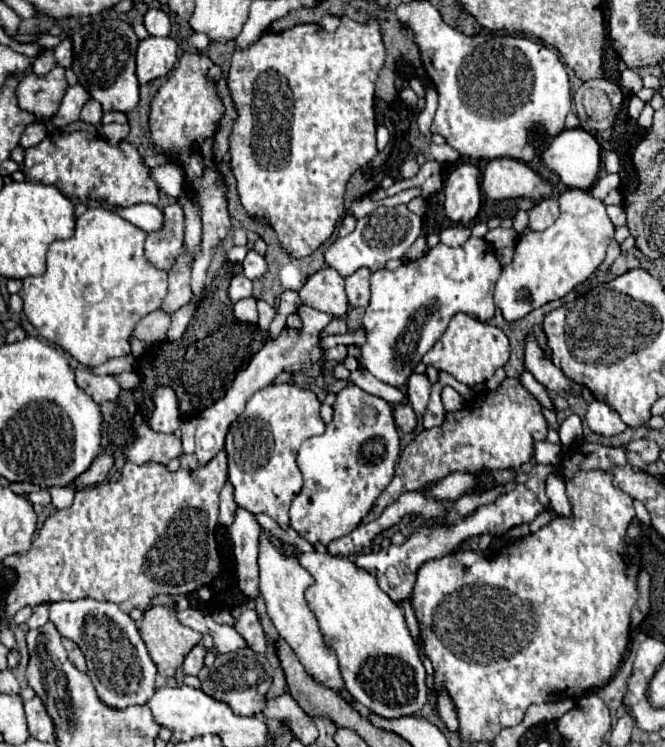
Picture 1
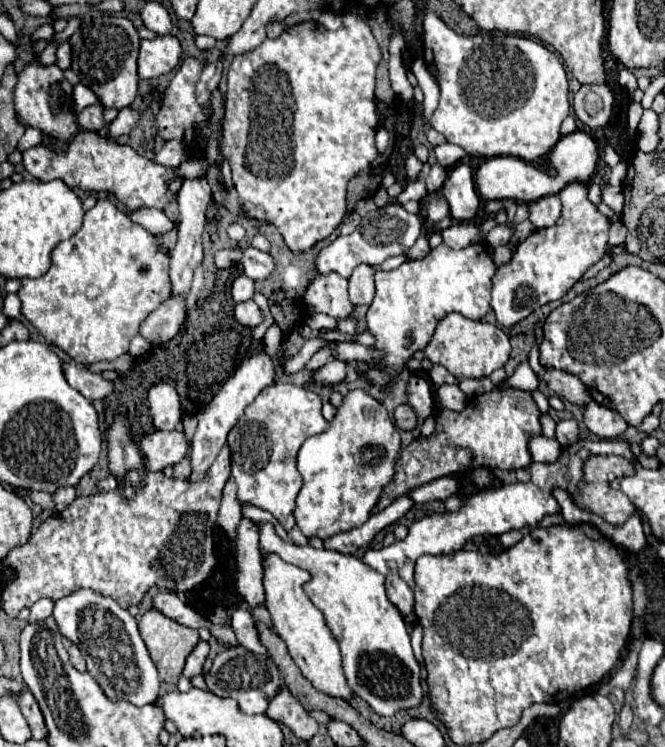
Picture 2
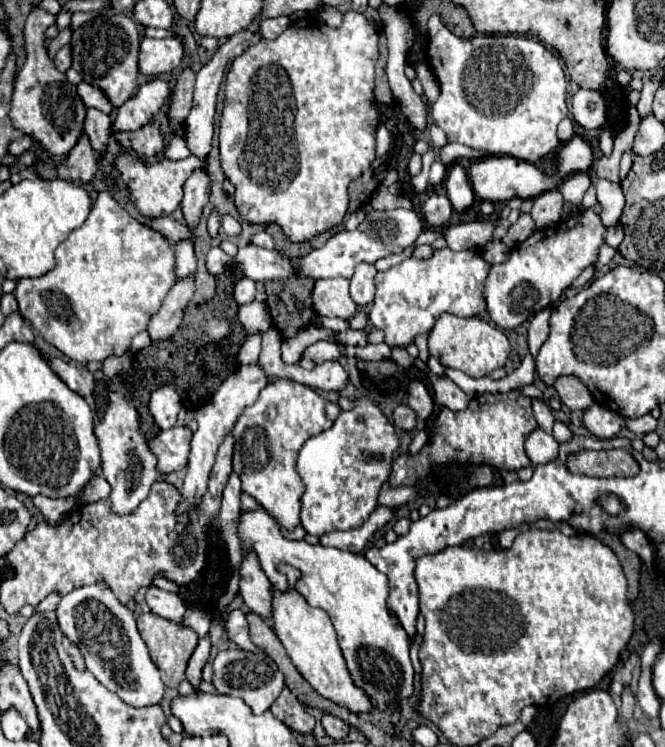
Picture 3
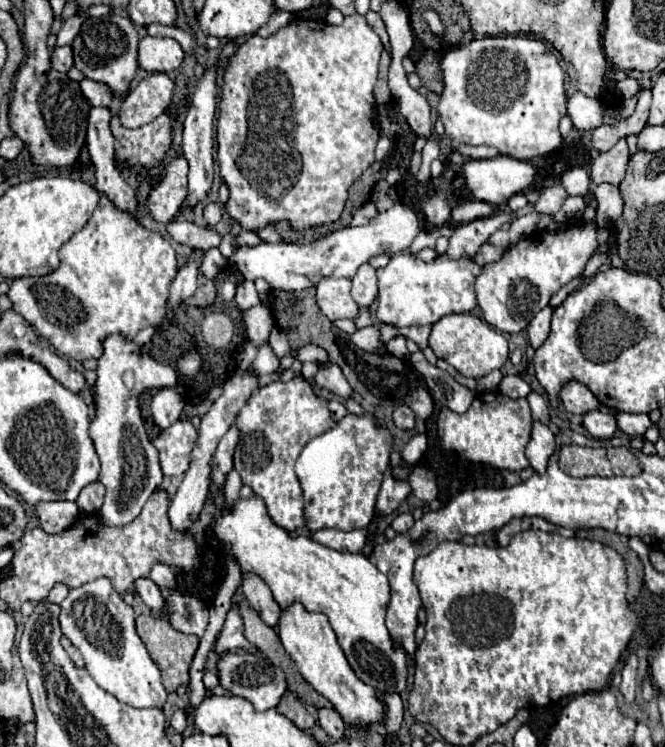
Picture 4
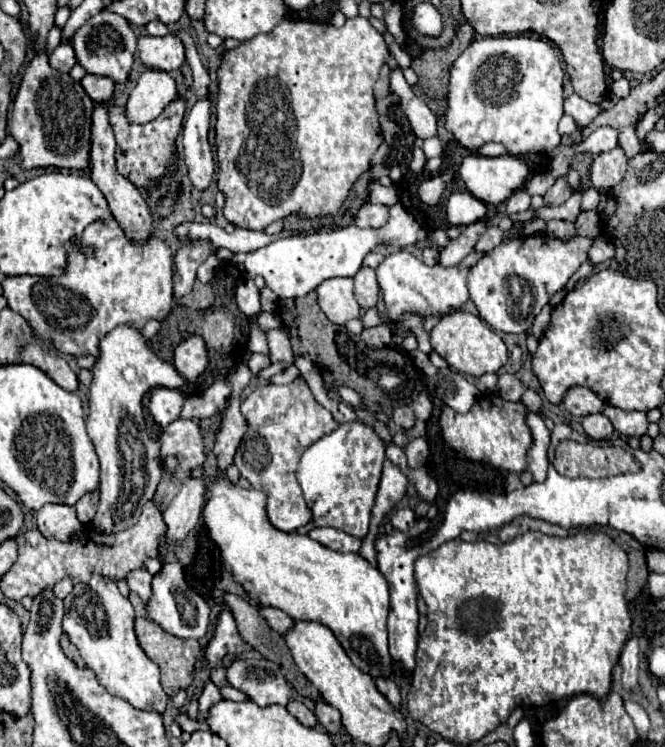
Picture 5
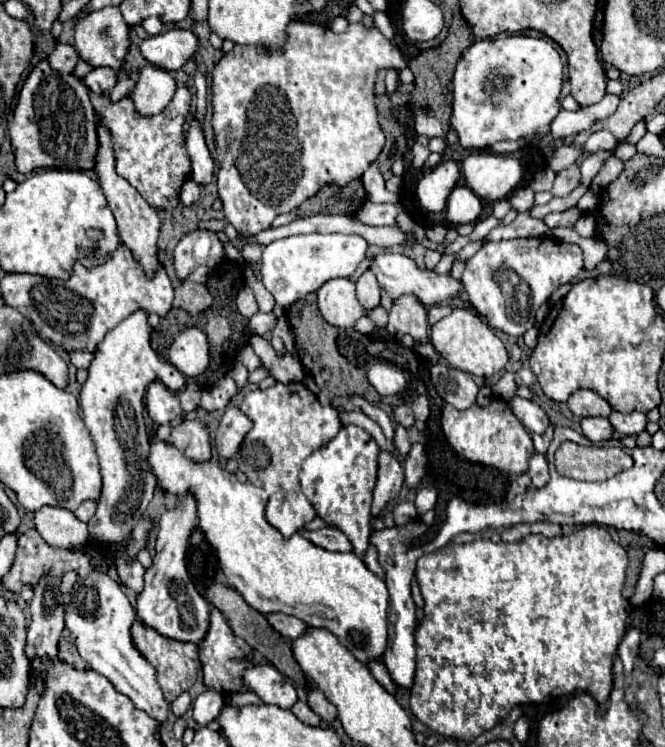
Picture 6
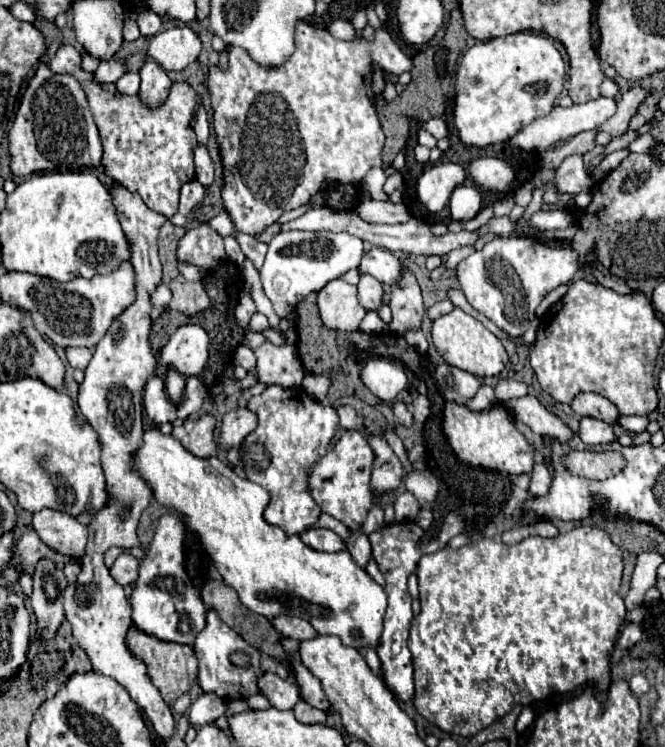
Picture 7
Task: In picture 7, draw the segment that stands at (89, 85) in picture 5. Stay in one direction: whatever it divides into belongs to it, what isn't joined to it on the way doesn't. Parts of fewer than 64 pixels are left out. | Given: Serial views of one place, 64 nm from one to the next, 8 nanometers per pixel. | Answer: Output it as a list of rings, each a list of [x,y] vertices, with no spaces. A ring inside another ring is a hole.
[[[110,58],[102,60],[96,70],[96,82],[116,82],[126,72],[126,60],[124,58]]]

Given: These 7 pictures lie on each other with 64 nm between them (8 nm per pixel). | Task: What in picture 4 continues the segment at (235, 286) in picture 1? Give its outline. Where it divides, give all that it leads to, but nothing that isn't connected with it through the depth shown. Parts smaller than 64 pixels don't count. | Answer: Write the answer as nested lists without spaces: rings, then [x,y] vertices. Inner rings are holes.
[[[244,280],[244,282],[240,282],[238,286],[236,286],[236,304],[238,304],[238,308],[244,312],[244,310],[248,310],[248,308],[252,308],[252,306],[258,306],[260,304],[260,296],[258,296],[258,292],[256,292],[256,286],[254,286],[254,282],[252,280]]]

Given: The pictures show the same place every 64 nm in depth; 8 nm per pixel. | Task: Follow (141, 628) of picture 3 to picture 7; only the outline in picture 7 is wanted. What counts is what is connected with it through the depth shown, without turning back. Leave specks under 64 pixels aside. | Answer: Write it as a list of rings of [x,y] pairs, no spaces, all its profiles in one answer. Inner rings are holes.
[[[130,626],[128,634],[126,634],[126,644],[128,644],[128,650],[134,654],[134,658],[146,664],[146,672],[148,672],[152,684],[160,690],[166,704],[174,704],[174,700],[180,694],[186,694],[192,688],[192,684],[196,684],[198,660],[196,660],[190,646],[156,640],[156,638],[136,630],[136,626]]]

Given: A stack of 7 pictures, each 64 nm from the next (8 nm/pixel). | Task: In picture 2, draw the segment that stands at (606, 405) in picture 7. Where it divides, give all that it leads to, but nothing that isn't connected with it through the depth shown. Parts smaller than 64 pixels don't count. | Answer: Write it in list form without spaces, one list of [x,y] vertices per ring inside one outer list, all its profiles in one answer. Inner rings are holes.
[[[532,346],[530,350],[530,366],[532,370],[542,378],[546,380],[548,388],[552,388],[560,398],[566,398],[570,404],[578,404],[578,406],[586,406],[592,398],[586,390],[586,386],[572,374],[566,374],[566,372],[560,372],[560,370],[544,370],[538,362],[538,346]]]

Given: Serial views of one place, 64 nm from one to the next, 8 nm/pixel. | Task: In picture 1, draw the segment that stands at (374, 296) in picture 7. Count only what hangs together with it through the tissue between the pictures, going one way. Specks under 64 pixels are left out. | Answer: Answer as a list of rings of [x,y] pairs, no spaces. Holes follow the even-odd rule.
[[[360,268],[346,278],[346,294],[352,306],[368,306],[370,302],[370,270]]]

